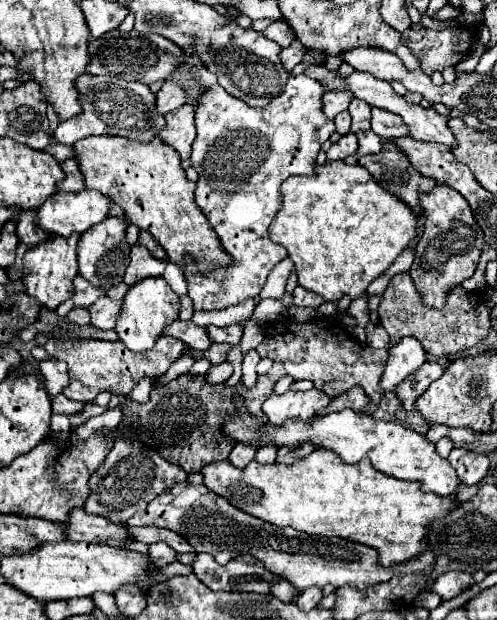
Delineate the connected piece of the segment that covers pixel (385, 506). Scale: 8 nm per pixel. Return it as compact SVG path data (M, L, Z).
M315 449L311 455L295 461L293 465L261 465L257 461L251 461L245 469L237 469L229 461L221 461L205 465L201 473L205 477L203 483L217 495L223 495L237 509L279 527L293 527L311 535L341 537L369 545L379 551L379 563L385 567L405 563L411 557L425 553L429 549L429 525L437 519L445 519L453 509L461 507L457 497L437 497L435 493L425 493L415 481L397 481L373 469L369 461L359 461L353 465L343 463L335 453L329 453L325 449Z

